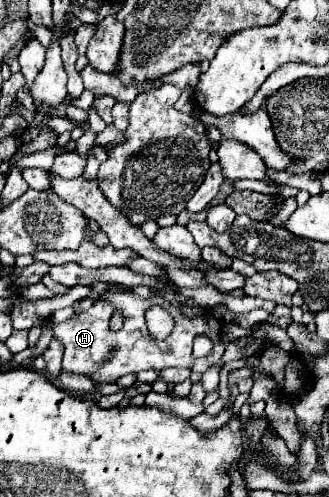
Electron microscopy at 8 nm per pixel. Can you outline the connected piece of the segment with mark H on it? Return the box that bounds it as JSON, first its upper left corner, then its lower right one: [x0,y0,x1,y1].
[51,291,225,383]

